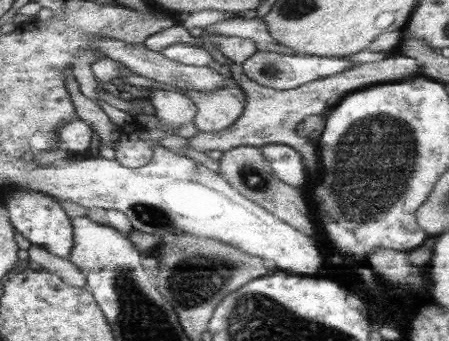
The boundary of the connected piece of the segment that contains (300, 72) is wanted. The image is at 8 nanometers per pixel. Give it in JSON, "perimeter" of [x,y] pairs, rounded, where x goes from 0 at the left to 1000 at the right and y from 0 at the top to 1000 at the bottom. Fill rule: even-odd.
{"perimeter":[[[581,150],[559,164],[541,191],[546,214],[563,238],[621,267],[661,261],[673,249],[764,214],[788,194],[788,185],[759,167],[722,167],[702,161],[648,164],[604,150]]]}

